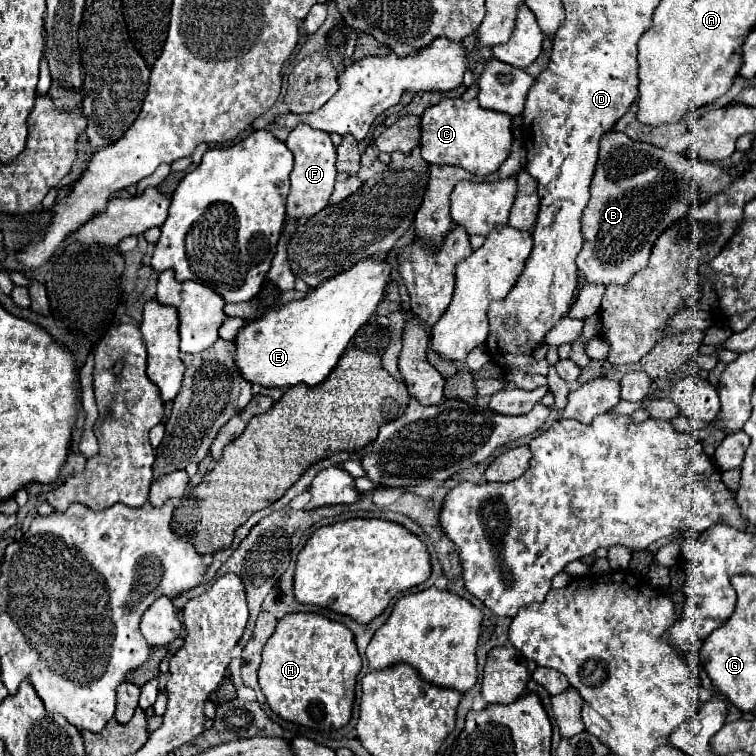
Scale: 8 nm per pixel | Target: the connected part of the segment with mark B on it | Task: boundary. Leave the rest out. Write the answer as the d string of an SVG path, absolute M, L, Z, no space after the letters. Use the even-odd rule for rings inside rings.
M607 132L601 138L599 162L591 180L591 198L581 218L585 246L577 258L579 270L591 284L625 284L647 264L651 244L655 244L655 238L667 226L683 218L691 204L725 190L733 180L735 176L727 174L719 164L701 164L699 160L635 142L621 132ZM693 180L703 184L701 194L691 190Z

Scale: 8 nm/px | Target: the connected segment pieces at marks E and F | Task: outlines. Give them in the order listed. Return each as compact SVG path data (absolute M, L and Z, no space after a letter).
M371 256L353 264L349 270L343 270L341 274L321 282L317 288L309 290L305 298L287 302L279 308L267 308L255 320L249 320L235 336L235 364L241 376L247 382L261 384L265 388L283 388L283 386L295 386L295 384L315 386L323 382L337 366L353 334L377 310L377 304L383 300L383 294L389 282L389 274L391 274L391 266L385 262L385 258Z
M297 124L289 132L289 138L285 144L293 152L293 158L295 158L293 172L291 172L291 190L287 196L287 216L303 220L317 214L329 204L329 196L333 192L335 176L337 176L337 170L335 170L337 152L327 132L313 130L307 124Z

